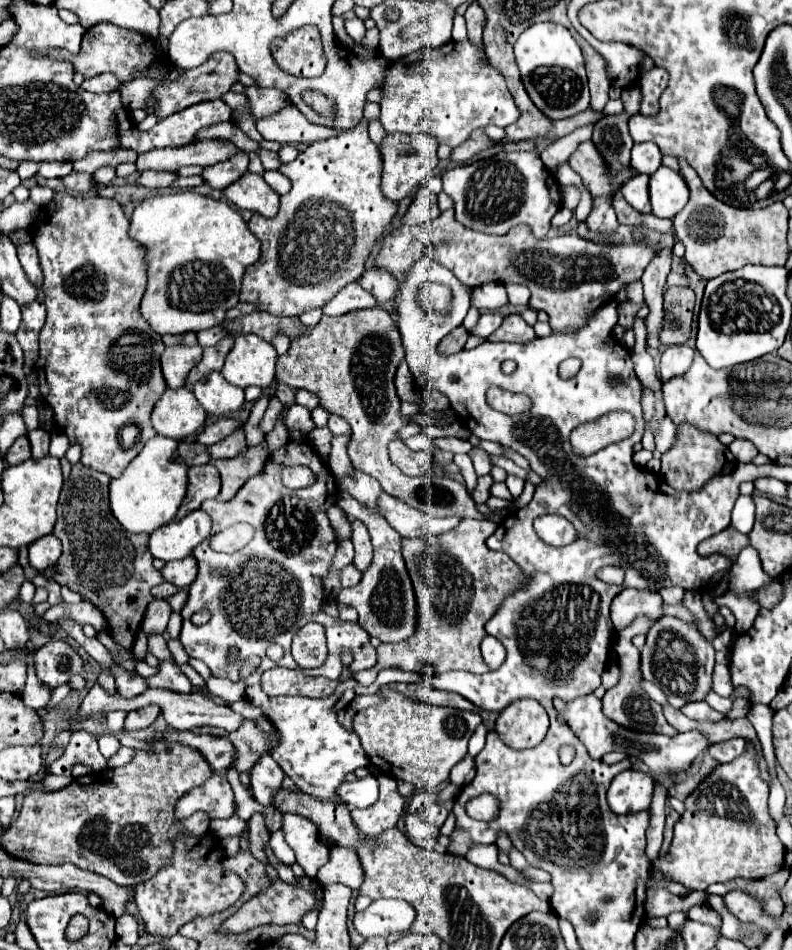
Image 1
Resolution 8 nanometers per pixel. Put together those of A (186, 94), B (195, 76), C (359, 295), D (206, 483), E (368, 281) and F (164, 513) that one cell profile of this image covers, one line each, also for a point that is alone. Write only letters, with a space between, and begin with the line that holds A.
A B
C
D
E
F

